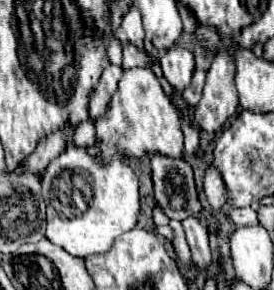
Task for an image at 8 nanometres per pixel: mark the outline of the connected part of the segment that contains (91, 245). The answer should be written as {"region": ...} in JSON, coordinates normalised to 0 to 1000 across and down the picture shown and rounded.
{"region":[[[303,503],[252,510],[172,572],[150,634],[172,697],[164,821],[245,862],[259,883],[318,890],[391,869],[434,807],[500,772],[507,621],[442,538],[361,559],[325,538]]]}

